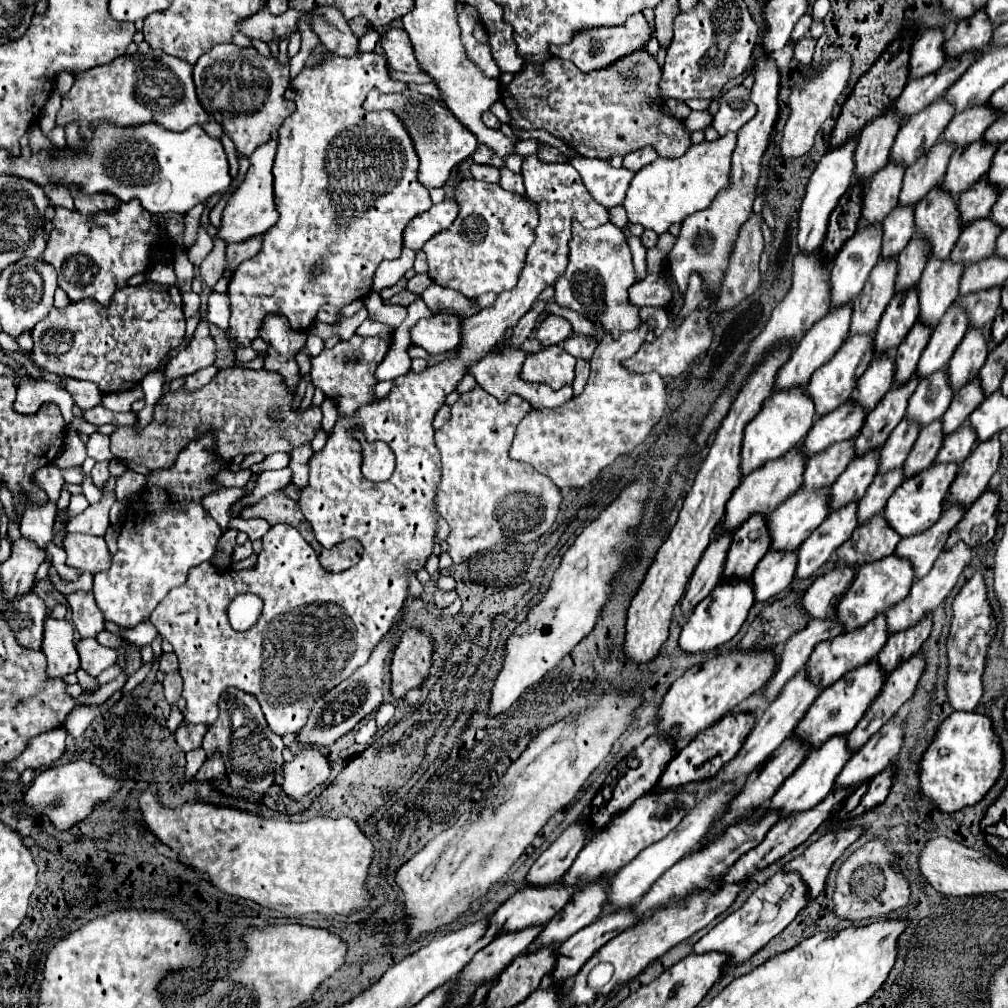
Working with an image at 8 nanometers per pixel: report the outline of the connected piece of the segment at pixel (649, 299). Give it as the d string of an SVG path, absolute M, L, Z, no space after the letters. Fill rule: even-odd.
M648 274L644 280L636 282L628 294L630 294L630 304L634 304L638 308L640 306L666 308L666 304L672 298L666 274Z

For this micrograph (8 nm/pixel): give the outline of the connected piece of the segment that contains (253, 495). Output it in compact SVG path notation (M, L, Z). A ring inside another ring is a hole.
M290 468L262 472L262 474L258 476L258 480L256 480L254 490L252 490L246 498L242 498L242 500L238 500L238 502L232 504L232 508L230 508L230 516L232 516L232 518L238 518L240 512L242 512L246 506L252 506L252 504L260 502L266 494L276 492L276 490L288 486L290 482L292 482L292 472L290 472Z

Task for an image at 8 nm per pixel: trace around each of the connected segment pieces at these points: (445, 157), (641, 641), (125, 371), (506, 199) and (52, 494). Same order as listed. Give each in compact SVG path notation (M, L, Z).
M374 88L368 98L364 100L368 112L382 112L390 110L394 112L402 124L406 124L406 130L410 132L410 140L414 140L414 148L420 158L420 168L418 168L418 180L426 188L434 186L444 186L448 180L450 170L470 158L478 146L478 140L470 134L470 130L462 128L462 122L444 106L444 102L434 100L430 96L418 94L418 92L402 92L402 94L382 94L378 88Z
M788 346L778 348L778 350L770 352L762 364L756 366L754 374L748 376L748 380L740 388L740 392L728 412L728 416L724 418L722 426L718 428L718 434L716 434L698 474L694 478L694 484L684 498L684 506L680 510L676 526L670 530L666 542L658 550L650 570L646 572L638 592L634 594L634 598L630 602L628 620L626 620L626 640L624 640L624 654L630 662L634 662L634 664L652 662L658 656L662 644L666 642L674 606L682 600L686 584L688 584L696 564L700 562L702 554L706 552L706 548L710 544L710 536L714 534L714 528L718 526L718 520L722 520L722 516L724 516L724 506L726 506L726 500L730 498L730 492L734 492L734 488L742 480L740 478L740 446L742 446L742 438L744 438L744 428L760 412L764 400L770 396L774 376L778 372L778 368L788 360L790 352L792 350Z
M144 282L140 286L120 288L114 294L110 306L102 306L94 298L86 298L68 304L66 308L52 308L50 316L46 316L46 320L40 320L32 330L32 338L34 338L32 358L40 368L54 372L58 376L70 376L76 380L94 382L102 394L124 392L140 386L144 376L160 366L168 350L182 342L184 330L186 330L186 322L182 312L182 296L178 288L156 282Z
M474 178L462 180L456 186L456 202L460 212L454 224L438 234L434 234L426 244L424 252L428 258L428 276L446 288L458 290L466 298L474 298L486 292L506 292L512 290L526 264L526 252L534 242L534 228L538 226L538 206L528 196L518 196L516 192L504 192L498 184L478 182Z
M55 464L41 467L34 474L36 484L48 492L48 500L56 503L65 483L61 470Z

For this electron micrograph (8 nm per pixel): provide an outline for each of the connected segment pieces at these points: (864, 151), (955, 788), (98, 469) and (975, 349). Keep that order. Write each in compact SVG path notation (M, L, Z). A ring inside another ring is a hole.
M894 108L876 120L872 120L858 136L858 146L854 150L854 176L852 180L862 180L870 184L872 176L888 164L888 154L898 134L900 118L894 114Z
M952 712L936 730L930 746L922 754L922 760L918 764L918 782L920 782L920 794L930 800L940 812L956 812L964 806L976 804L996 782L1002 770L1002 748L992 732L992 722L984 714L976 712ZM940 750L948 750L948 754L940 754Z
M104 460L104 462L96 462L96 466L92 468L90 476L92 476L94 484L96 484L98 488L102 488L102 486L106 484L106 480L110 478L110 474L108 474L108 462L106 462L106 460Z
M970 328L956 348L954 356L948 362L948 382L954 392L958 392L962 386L966 386L970 380L978 378L978 372L982 364L986 362L990 350L990 340L984 330Z

